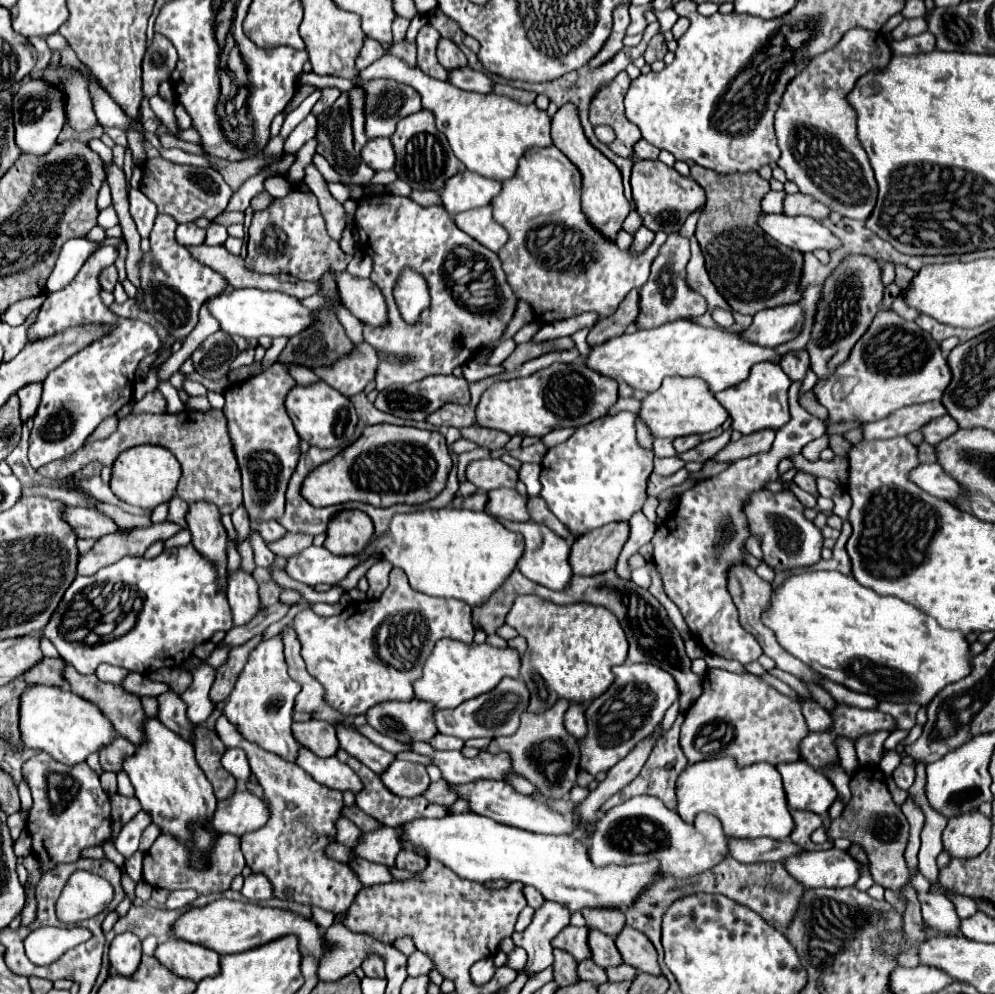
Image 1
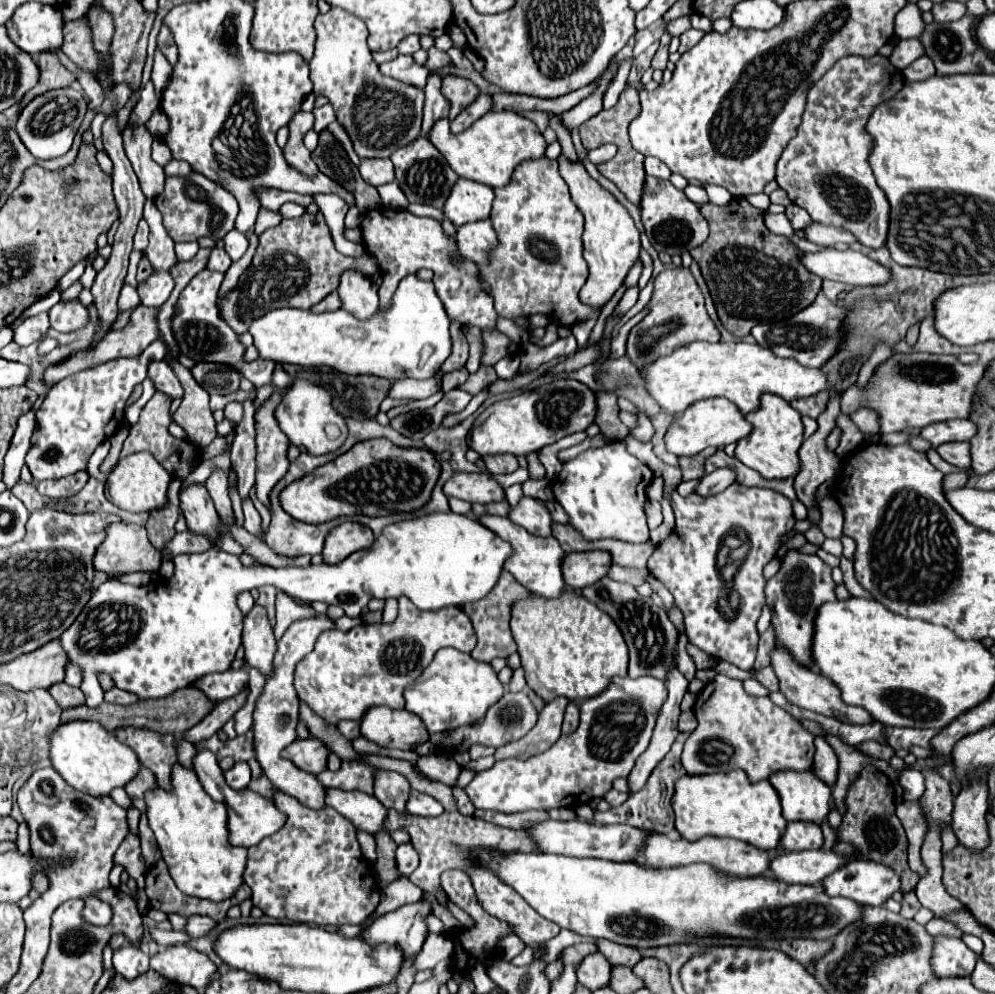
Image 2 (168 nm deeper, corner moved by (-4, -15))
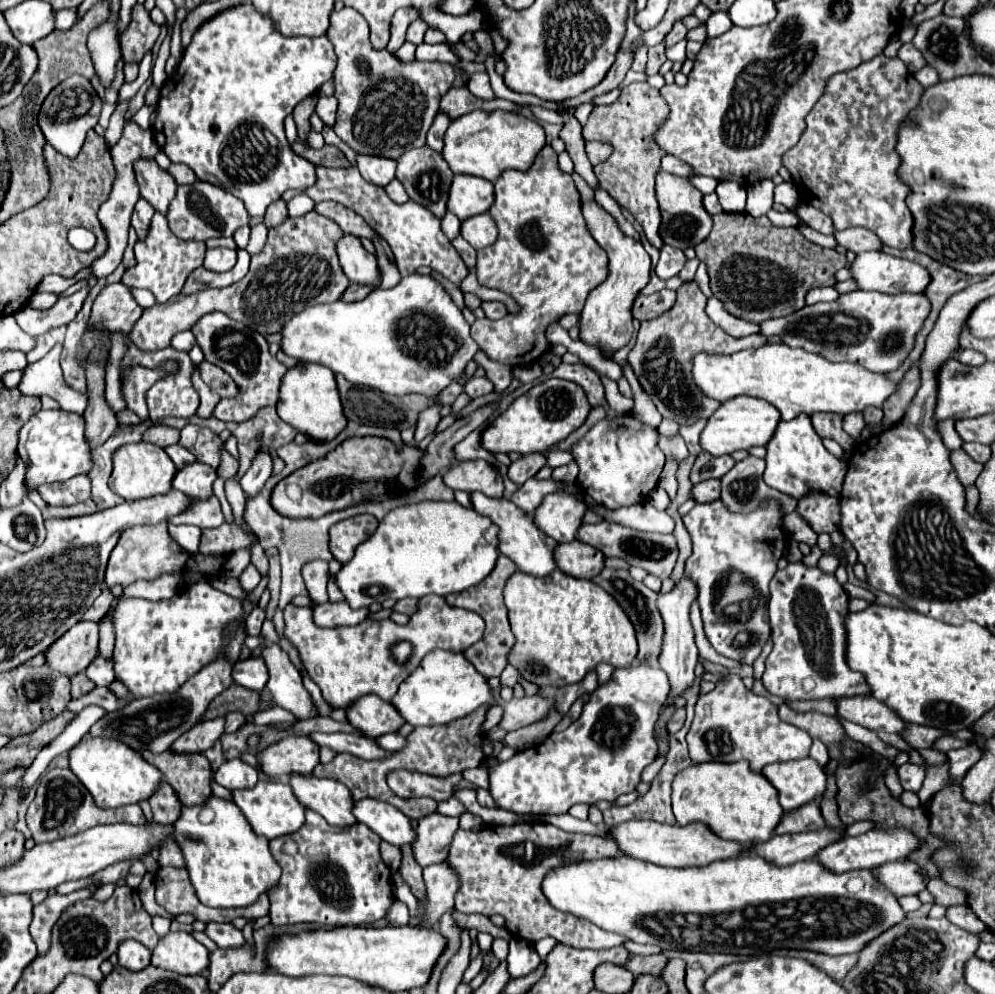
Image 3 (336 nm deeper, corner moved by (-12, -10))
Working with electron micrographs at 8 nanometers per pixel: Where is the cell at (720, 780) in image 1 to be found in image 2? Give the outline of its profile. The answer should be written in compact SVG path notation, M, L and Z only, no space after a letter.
M720 771L710 775L684 775L676 781L672 797L676 813L676 829L688 841L698 841L706 835L732 837L760 849L776 849L786 827L778 793L768 781L748 783L744 771Z

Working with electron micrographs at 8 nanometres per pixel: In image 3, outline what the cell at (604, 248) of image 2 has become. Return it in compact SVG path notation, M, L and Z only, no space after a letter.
M596 200L582 202L582 214L586 218L588 230L594 236L594 240L600 244L600 248L608 254L608 278L588 294L588 300L584 304L584 310L580 314L580 340L588 344L596 344L602 350L614 352L628 344L632 338L632 302L638 296L638 292L648 284L650 280L650 256L644 250L644 246L626 236L616 218L608 214Z

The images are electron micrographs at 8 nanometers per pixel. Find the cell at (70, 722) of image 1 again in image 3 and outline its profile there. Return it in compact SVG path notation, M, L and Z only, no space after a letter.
M84 734L84 738L68 752L68 758L70 770L90 790L94 802L102 808L118 808L148 800L164 778L160 770L148 764L136 750L124 746L124 742L116 742L116 738L92 738L90 734Z

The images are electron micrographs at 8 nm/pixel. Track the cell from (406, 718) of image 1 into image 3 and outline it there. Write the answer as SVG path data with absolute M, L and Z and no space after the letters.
M376 696L358 698L352 702L352 706L346 708L346 714L350 724L368 738L380 738L384 734L398 732L406 724L390 702L384 702Z

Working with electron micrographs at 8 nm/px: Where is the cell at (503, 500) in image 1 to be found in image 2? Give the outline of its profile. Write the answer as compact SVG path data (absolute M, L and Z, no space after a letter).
M522 497L522 501L516 507L512 507L510 519L516 525L524 527L532 535L540 535L540 537L550 537L552 535L552 517L550 517L550 511L538 499Z

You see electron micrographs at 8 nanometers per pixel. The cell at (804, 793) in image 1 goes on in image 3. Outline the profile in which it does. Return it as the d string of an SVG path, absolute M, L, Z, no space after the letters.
M812 758L768 764L762 774L778 790L784 812L798 810L806 802L812 802L826 792L826 774Z

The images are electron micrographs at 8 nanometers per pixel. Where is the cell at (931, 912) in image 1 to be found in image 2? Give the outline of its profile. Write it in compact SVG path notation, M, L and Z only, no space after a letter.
M934 937L936 953L932 957L932 967L940 977L970 977L978 961L976 953L970 951L962 939Z

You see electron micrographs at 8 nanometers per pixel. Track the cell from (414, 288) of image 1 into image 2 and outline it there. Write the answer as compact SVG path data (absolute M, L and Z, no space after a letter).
M408 275L400 281L390 307L378 309L370 319L356 319L352 313L338 309L332 313L312 313L302 309L276 309L268 315L256 319L250 327L254 337L254 345L260 351L262 359L270 359L276 363L292 363L300 367L330 367L338 373L346 375L374 375L396 383L400 379L430 379L440 373L442 363L452 353L452 341L448 333L448 315L434 291L432 281L422 281L416 275Z

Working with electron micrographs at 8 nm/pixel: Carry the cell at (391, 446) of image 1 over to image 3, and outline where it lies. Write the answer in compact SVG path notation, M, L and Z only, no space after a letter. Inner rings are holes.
M364 436L364 438L348 438L340 446L336 446L328 456L292 472L272 490L272 506L288 518L320 518L324 514L344 510L354 504L380 500L384 494L404 494L416 490L420 484L420 460L424 450L418 446L396 446L390 440ZM286 484L298 484L302 488L302 498L292 502L284 494Z

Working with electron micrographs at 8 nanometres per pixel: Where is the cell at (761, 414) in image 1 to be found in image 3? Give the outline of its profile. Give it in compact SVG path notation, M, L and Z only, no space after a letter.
M800 414L792 422L780 420L776 434L768 440L766 446L766 472L764 482L784 494L794 498L802 498L812 488L820 490L828 496L838 496L842 490L842 482L846 476L846 464L832 456L824 446L816 430L812 430L812 422L808 414Z

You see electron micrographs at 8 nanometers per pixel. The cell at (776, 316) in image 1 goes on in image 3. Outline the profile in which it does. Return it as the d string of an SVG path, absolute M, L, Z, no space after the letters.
M854 290L848 294L842 294L836 302L816 302L812 306L804 306L802 310L784 316L784 318L770 318L760 324L760 334L766 338L780 336L784 344L790 348L804 348L808 352L820 354L828 358L830 362L854 362L860 364L872 372L890 372L896 370L902 360L908 356L908 352L914 346L914 336L922 328L922 322L926 320L930 312L930 302L924 294L880 294L880 292L866 292L866 290Z

